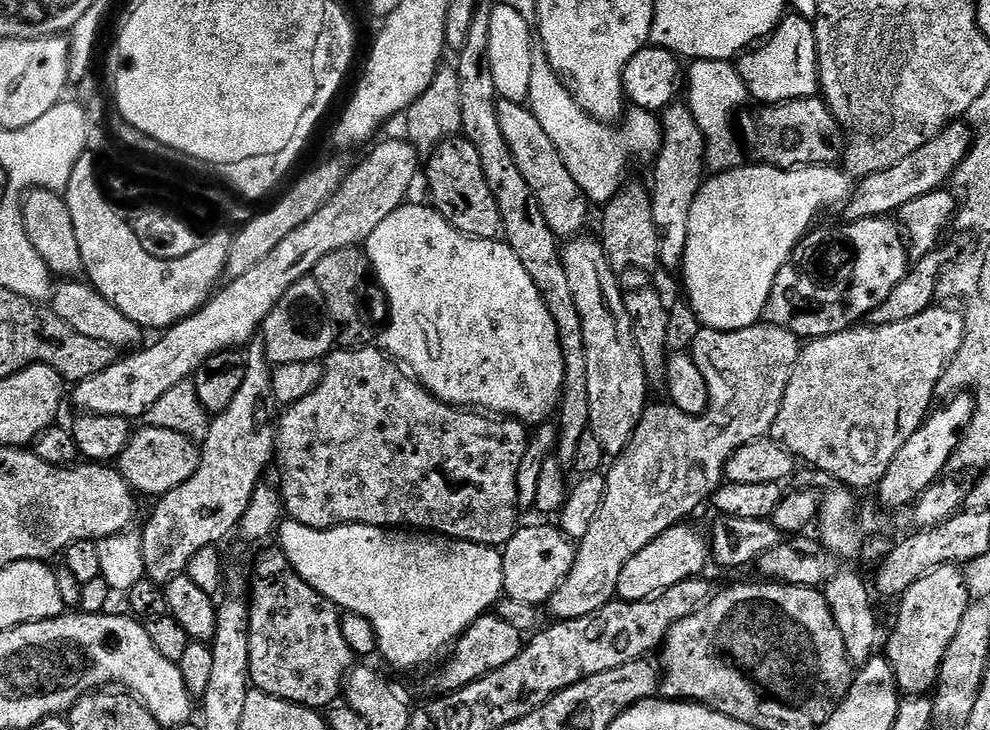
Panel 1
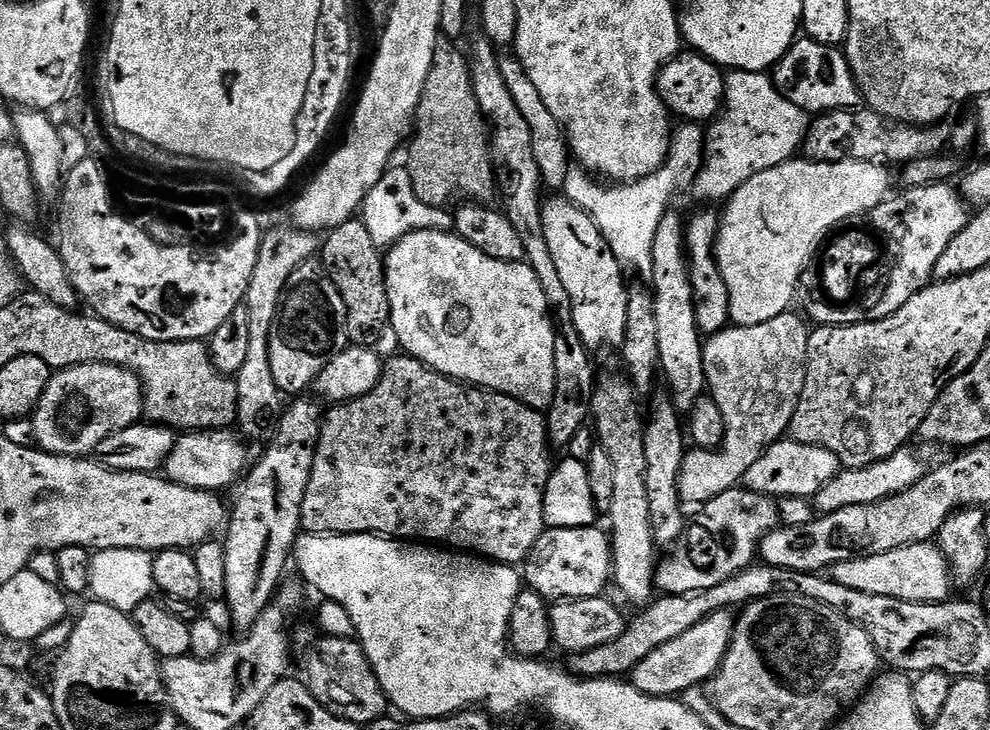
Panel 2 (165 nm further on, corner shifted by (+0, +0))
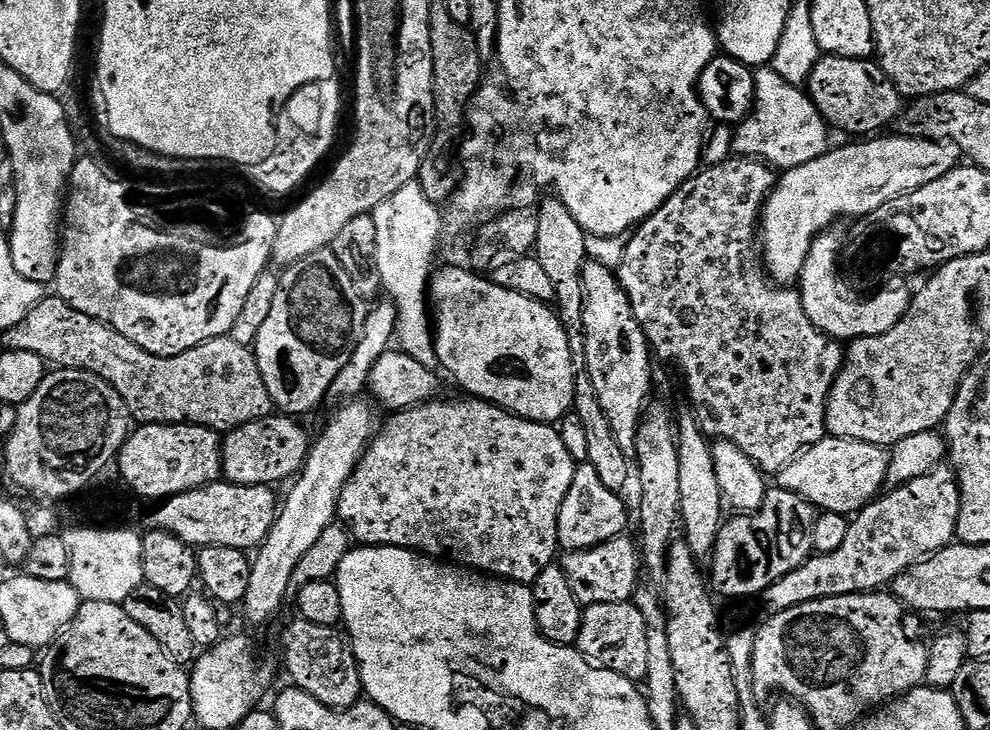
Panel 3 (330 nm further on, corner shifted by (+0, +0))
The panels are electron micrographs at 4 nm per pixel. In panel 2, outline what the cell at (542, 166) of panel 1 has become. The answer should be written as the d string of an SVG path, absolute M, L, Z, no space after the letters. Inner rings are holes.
M556 194L553 200L545 199L540 209L540 221L544 227L546 246L554 258L558 278L566 286L566 294L572 299L574 330L582 338L589 353L596 354L599 348L609 344L612 350L619 349L626 334L626 302L629 285L624 284L625 269L615 257L591 214L578 205Z

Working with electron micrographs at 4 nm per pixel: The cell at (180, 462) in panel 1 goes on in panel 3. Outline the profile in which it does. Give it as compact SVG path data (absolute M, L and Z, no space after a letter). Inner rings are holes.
M273 414L263 416L261 420L255 420L227 433L222 440L224 450L223 479L229 484L267 484L269 486L277 486L276 484L282 483L283 480L285 482L291 481L304 467L310 453L310 436L308 440L308 432L300 424L303 423L299 419L287 414Z

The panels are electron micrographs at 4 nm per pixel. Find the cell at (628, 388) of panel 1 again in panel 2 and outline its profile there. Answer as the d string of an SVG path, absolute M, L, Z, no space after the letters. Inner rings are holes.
M627 375L599 377L596 393L592 395L591 423L599 447L610 454L614 465L614 494L606 520L612 523L612 580L614 588L635 606L647 606L654 599L658 549L650 526L650 498L646 498L646 446L645 421L640 420L636 391ZM596 423L596 424L595 424ZM657 555L657 556L656 556ZM653 592L653 593L652 593Z

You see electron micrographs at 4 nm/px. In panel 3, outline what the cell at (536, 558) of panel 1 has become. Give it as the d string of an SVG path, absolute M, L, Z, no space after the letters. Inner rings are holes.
M628 534L616 536L613 540L607 540L605 544L593 548L563 553L564 573L570 581L570 588L574 590L574 598L578 598L581 606L627 604L635 597L636 589L641 583L642 552L637 541L633 537L631 540L630 536Z

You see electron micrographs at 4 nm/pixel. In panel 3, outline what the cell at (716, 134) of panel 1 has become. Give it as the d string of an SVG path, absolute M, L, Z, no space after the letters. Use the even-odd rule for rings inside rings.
M764 66L755 71L755 102L747 119L735 129L734 148L739 157L761 159L785 172L806 165L830 150L830 129L807 93Z

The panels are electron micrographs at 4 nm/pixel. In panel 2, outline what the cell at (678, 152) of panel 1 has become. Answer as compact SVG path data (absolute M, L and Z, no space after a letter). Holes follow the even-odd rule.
M669 210L658 225L653 244L653 278L650 291L654 296L654 318L658 318L659 371L668 383L676 411L687 414L698 397L705 395L708 379L704 373L704 345L696 321L696 299L688 269L688 254L684 246L685 217Z

